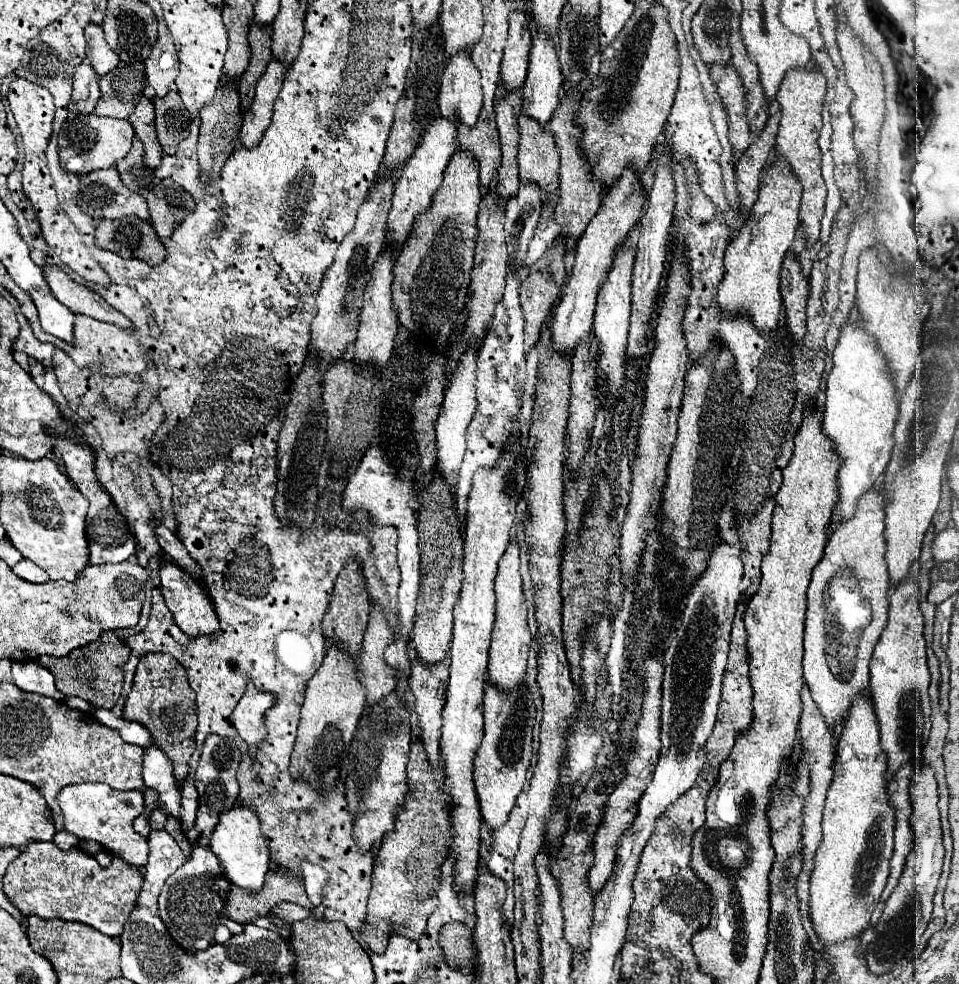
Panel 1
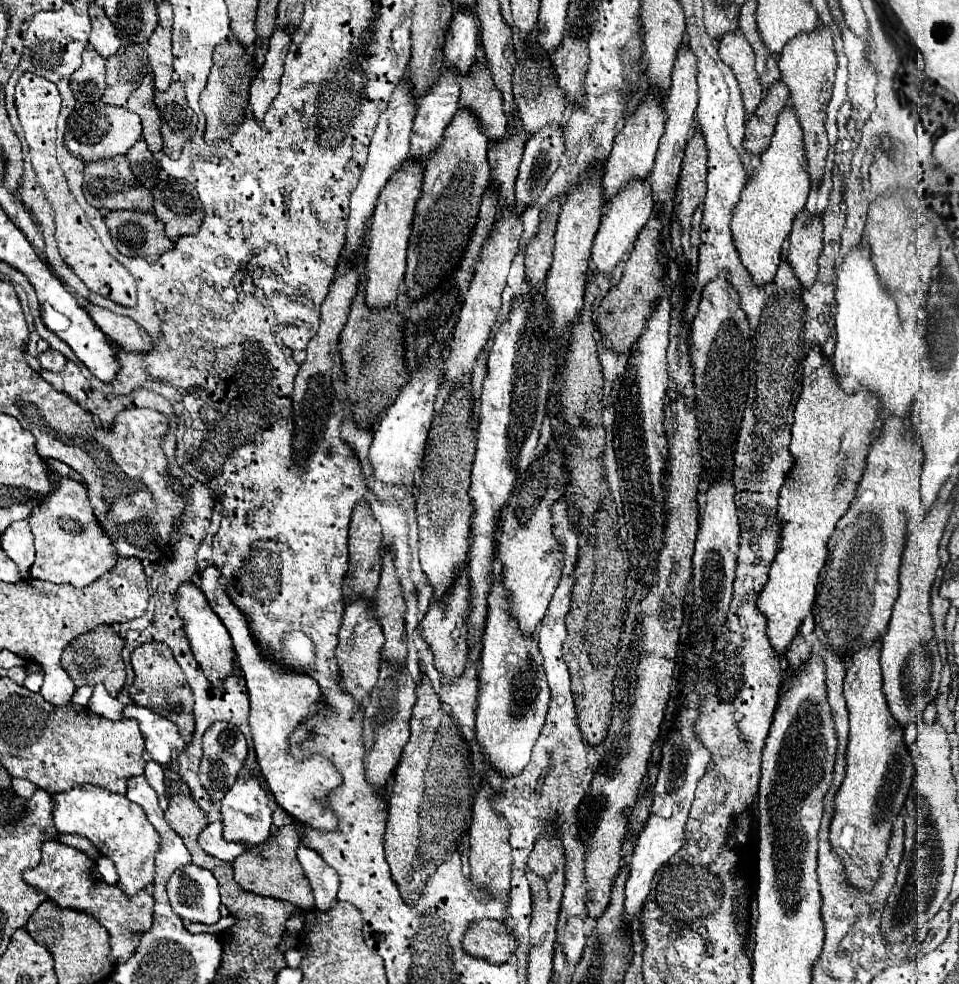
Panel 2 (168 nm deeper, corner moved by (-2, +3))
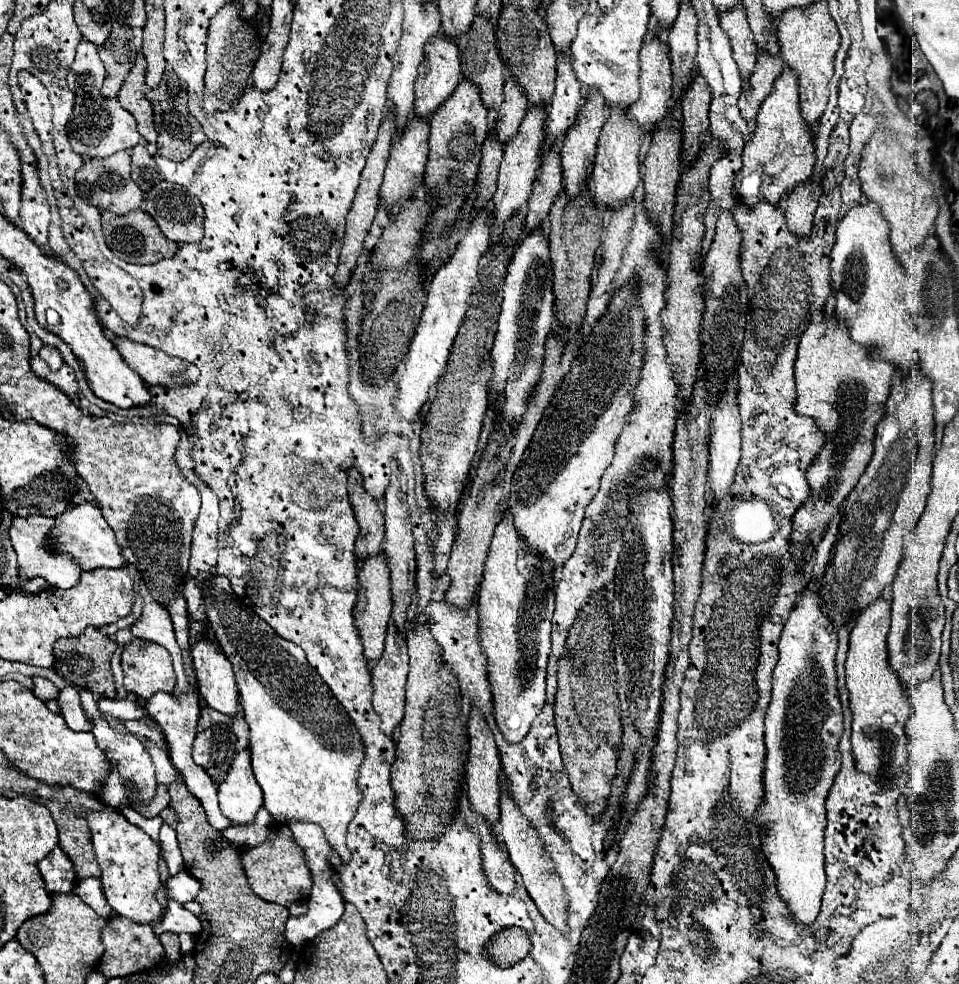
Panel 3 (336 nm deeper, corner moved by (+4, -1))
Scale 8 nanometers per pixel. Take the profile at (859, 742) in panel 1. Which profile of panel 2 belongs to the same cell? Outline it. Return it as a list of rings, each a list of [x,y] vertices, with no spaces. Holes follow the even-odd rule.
[[[881,641],[863,645],[847,669],[845,699],[849,709],[849,747],[847,771],[837,791],[835,817],[831,823],[829,841],[845,863],[845,879],[855,887],[873,887],[879,875],[879,863],[887,853],[893,819],[901,811],[905,795],[913,785],[913,761],[905,745],[905,729],[893,719],[883,695],[881,677]]]

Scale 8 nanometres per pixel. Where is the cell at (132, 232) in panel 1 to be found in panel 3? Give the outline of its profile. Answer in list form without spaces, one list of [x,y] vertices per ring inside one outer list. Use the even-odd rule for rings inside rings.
[[[137,209],[137,211],[131,211],[131,213],[125,213],[125,215],[115,215],[111,211],[101,211],[101,219],[103,219],[103,235],[105,235],[105,243],[107,247],[123,261],[127,263],[137,263],[137,265],[151,265],[151,263],[157,263],[165,257],[171,257],[175,251],[177,251],[177,243],[167,239],[161,229],[157,227],[155,219]]]

